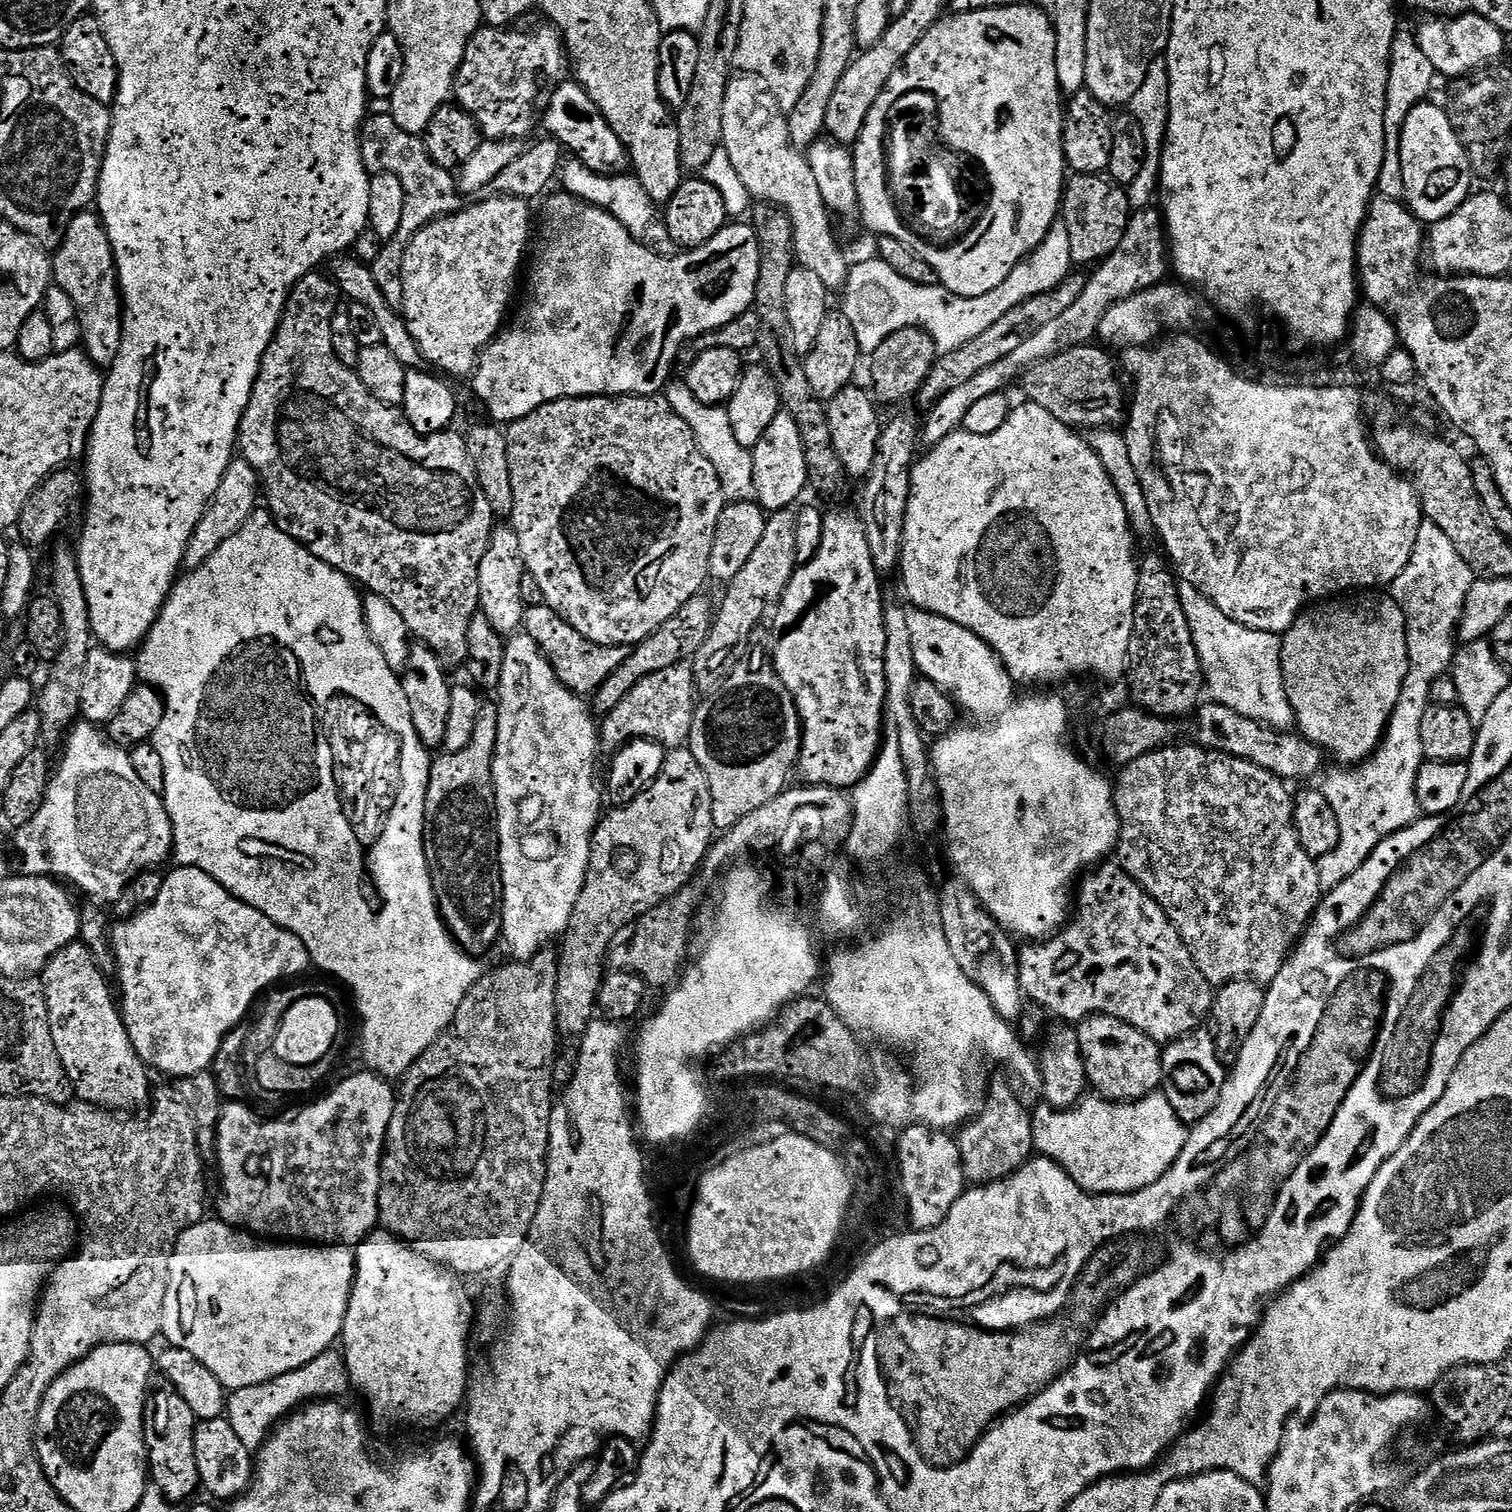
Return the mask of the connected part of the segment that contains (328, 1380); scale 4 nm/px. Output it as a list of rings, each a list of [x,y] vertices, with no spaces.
[[[329,1350],[306,1366],[290,1370],[270,1382],[235,1389],[226,1400],[226,1419],[242,1440],[242,1445],[251,1450],[259,1450],[272,1429],[301,1406],[321,1398],[344,1398],[340,1396],[346,1395],[347,1392],[350,1392],[350,1381],[344,1357],[339,1351]]]

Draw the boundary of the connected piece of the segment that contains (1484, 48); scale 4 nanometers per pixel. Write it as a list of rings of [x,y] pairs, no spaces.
[[[1465,14],[1462,16],[1457,16],[1455,18],[1449,19],[1447,22],[1428,22],[1432,24],[1424,24],[1421,26],[1420,29],[1415,29],[1414,35],[1416,38],[1416,41],[1418,42],[1418,46],[1422,48],[1422,54],[1426,54],[1426,58],[1430,58],[1430,66],[1434,66],[1434,70],[1436,73],[1438,73],[1441,77],[1443,76],[1468,76],[1471,77],[1473,74],[1471,72],[1476,72],[1479,70],[1479,68],[1484,68],[1487,66],[1487,64],[1492,64],[1495,62],[1495,60],[1500,60],[1504,56],[1504,36],[1502,33],[1501,25],[1499,24],[1491,24],[1488,21],[1488,18],[1486,16],[1477,16],[1475,14]]]

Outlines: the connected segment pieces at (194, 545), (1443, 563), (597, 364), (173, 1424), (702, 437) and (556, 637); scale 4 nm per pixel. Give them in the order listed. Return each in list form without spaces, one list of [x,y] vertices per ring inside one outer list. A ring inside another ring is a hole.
[[[233,458],[230,466],[226,466],[226,474],[222,474],[222,482],[218,482],[218,490],[214,490],[214,498],[202,514],[186,546],[183,567],[188,570],[201,568],[210,558],[210,554],[214,554],[214,550],[218,550],[218,546],[222,546],[226,538],[236,534],[252,517],[252,513],[257,511],[256,499],[259,501],[261,496],[260,475],[256,473],[254,466],[250,466],[250,462],[246,462],[243,458]]]
[[[1421,519],[1418,530],[1418,542],[1414,542],[1414,550],[1410,554],[1410,562],[1406,562],[1406,570],[1398,574],[1398,578],[1390,586],[1390,595],[1408,623],[1408,673],[1400,691],[1398,702],[1394,706],[1392,716],[1388,720],[1388,727],[1384,729],[1384,739],[1376,747],[1376,751],[1364,761],[1349,767],[1347,770],[1336,770],[1332,777],[1322,785],[1324,797],[1330,802],[1334,814],[1338,818],[1340,841],[1330,854],[1319,857],[1320,887],[1331,890],[1339,886],[1343,880],[1350,878],[1354,870],[1370,858],[1370,854],[1388,836],[1400,832],[1416,823],[1420,807],[1416,801],[1416,779],[1418,770],[1426,759],[1422,750],[1420,735],[1422,734],[1422,714],[1430,707],[1432,683],[1453,667],[1454,649],[1452,650],[1452,636],[1457,635],[1460,622],[1460,612],[1464,609],[1466,594],[1470,594],[1470,586],[1474,577],[1470,566],[1462,562],[1458,550],[1454,550],[1454,542],[1434,526],[1434,522]]]
[[[557,190],[552,197],[544,204],[544,217],[538,220],[538,236],[540,241],[535,241],[536,257],[532,260],[532,297],[528,300],[528,317],[524,320],[524,328],[520,324],[505,327],[500,335],[488,345],[480,354],[480,363],[476,366],[476,371],[471,377],[470,383],[476,387],[476,396],[488,407],[488,412],[493,421],[511,422],[521,420],[526,414],[538,410],[544,404],[549,404],[555,400],[565,398],[575,398],[577,396],[655,396],[665,391],[666,385],[673,379],[675,359],[678,357],[678,350],[688,341],[699,339],[710,332],[716,332],[720,328],[726,327],[734,318],[738,318],[742,313],[749,311],[756,302],[756,267],[758,258],[754,254],[754,233],[751,223],[732,222],[710,242],[706,242],[701,248],[681,251],[671,257],[655,256],[650,250],[643,247],[637,237],[630,235],[615,218],[605,212],[603,208],[596,208],[593,204],[585,204],[576,196],[572,196],[566,191]],[[612,264],[620,264],[624,268],[624,300],[612,292],[612,300],[608,300],[608,284],[604,284],[604,272],[612,272]]]
[[[164,1386],[160,1393],[153,1395],[146,1412],[146,1472],[154,1483],[155,1491],[160,1492],[169,1502],[191,1501],[192,1495],[200,1488],[200,1475],[196,1462],[194,1440],[197,1419],[186,1406],[186,1402],[171,1386]]]
[[[683,382],[669,383],[666,388],[666,398],[672,409],[684,419],[686,426],[690,426],[690,430],[694,434],[702,454],[706,454],[710,466],[714,466],[714,470],[718,470],[725,501],[752,500],[756,491],[752,454],[749,449],[738,446],[738,440],[734,438],[734,430],[730,426],[727,407],[698,402],[698,398],[694,398],[694,394],[690,394],[687,384]]]
[[[537,602],[536,605],[525,607],[523,631],[535,644],[540,647],[540,653],[546,657],[550,666],[554,670],[557,678],[563,682],[570,691],[577,694],[591,694],[626,662],[629,649],[624,646],[613,646],[610,644],[599,644],[590,642],[574,626],[570,626],[563,618],[547,604]]]

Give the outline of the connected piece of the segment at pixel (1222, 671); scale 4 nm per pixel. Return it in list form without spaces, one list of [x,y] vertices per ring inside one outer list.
[[[1181,583],[1179,590],[1192,641],[1200,655],[1200,667],[1204,669],[1206,688],[1212,691],[1211,699],[1269,728],[1291,729],[1294,717],[1280,665],[1281,637],[1275,632],[1259,632],[1226,618],[1226,614],[1194,586]]]

